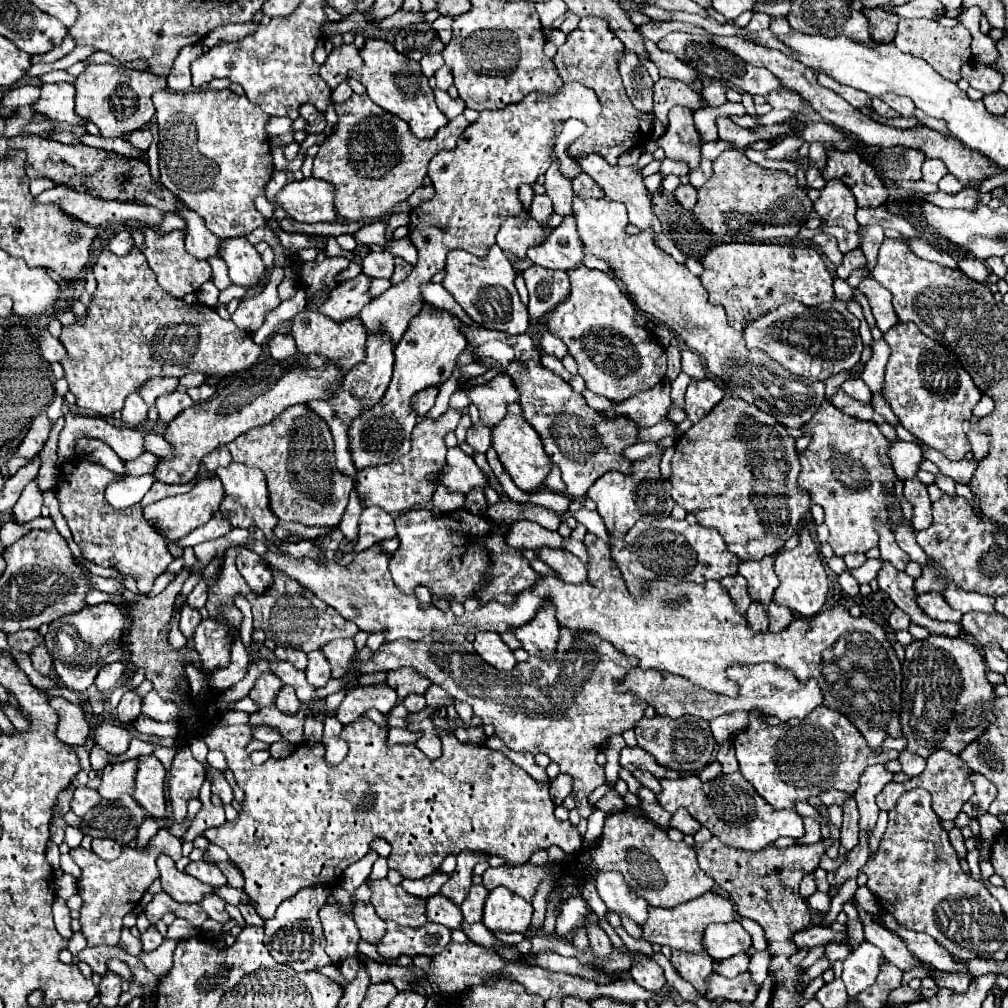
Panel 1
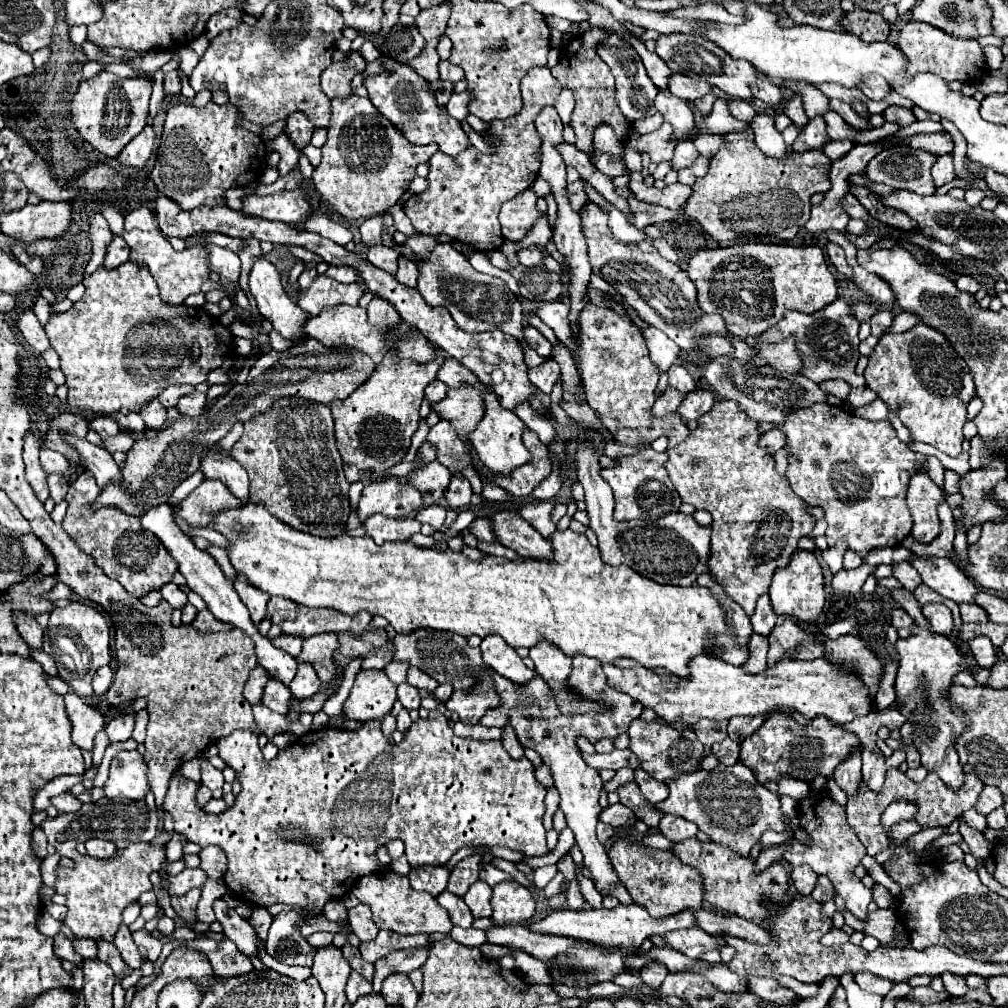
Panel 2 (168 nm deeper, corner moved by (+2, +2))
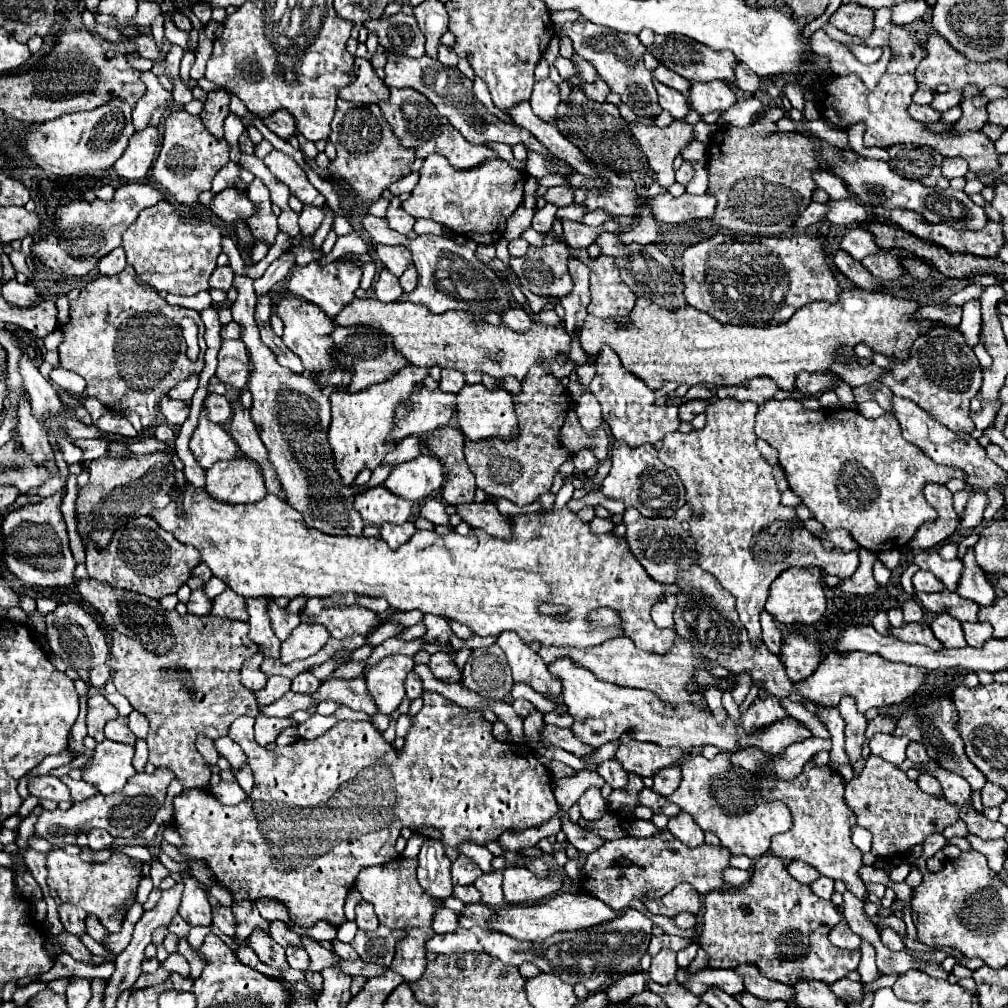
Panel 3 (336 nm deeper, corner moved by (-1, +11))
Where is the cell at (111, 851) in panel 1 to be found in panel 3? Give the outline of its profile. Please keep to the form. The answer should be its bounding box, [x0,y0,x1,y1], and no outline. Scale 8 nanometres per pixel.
[87,828,115,850]

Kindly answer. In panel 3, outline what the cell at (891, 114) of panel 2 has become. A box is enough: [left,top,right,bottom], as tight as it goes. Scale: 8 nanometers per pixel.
[907,104,939,122]

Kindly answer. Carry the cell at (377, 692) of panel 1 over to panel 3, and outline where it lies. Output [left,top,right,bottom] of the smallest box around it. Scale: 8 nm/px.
[365,656,413,716]

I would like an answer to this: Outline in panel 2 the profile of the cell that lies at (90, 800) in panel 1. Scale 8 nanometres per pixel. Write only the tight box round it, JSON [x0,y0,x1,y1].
[50,793,82,813]

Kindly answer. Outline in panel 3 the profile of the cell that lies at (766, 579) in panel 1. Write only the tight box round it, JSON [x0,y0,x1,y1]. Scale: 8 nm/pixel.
[761,612,781,654]

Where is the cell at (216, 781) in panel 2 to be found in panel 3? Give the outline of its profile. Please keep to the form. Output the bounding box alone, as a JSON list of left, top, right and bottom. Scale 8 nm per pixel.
[199,738,219,766]

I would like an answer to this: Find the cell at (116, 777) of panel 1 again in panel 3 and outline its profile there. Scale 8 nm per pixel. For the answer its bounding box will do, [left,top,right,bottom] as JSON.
[63,776,97,802]

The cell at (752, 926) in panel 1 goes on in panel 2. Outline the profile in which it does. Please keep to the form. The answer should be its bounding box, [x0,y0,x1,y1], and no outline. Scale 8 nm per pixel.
[777,975,818,999]

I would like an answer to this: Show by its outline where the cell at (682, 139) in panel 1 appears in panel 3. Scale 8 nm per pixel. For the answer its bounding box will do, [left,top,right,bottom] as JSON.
[655,80,689,118]

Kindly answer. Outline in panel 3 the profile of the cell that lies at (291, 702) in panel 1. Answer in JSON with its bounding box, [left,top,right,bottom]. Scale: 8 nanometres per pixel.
[257,676,291,706]

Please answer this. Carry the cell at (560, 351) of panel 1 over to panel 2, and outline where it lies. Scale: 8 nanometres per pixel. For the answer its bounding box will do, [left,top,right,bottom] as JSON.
[524,325,552,357]

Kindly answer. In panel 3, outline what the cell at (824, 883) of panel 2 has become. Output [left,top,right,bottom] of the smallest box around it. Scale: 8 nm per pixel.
[811,876,833,898]

